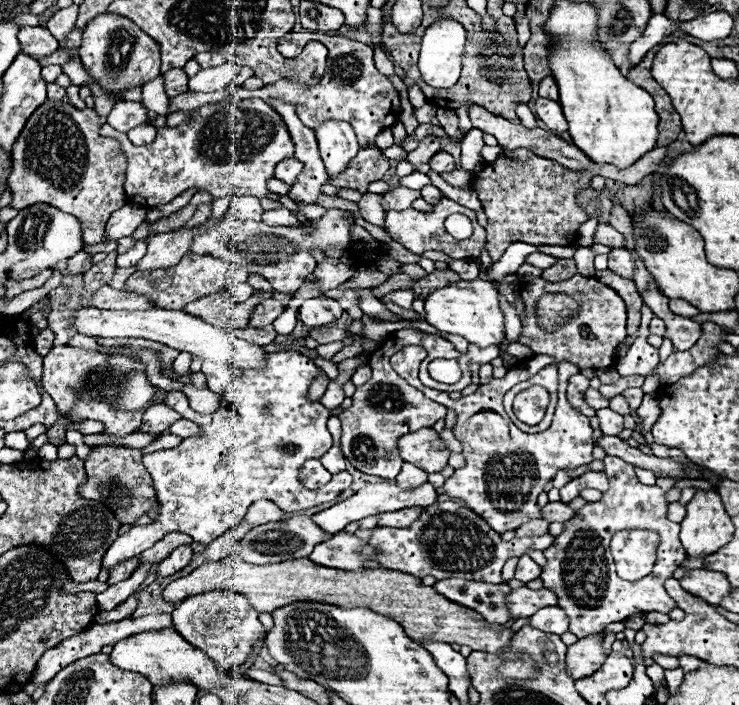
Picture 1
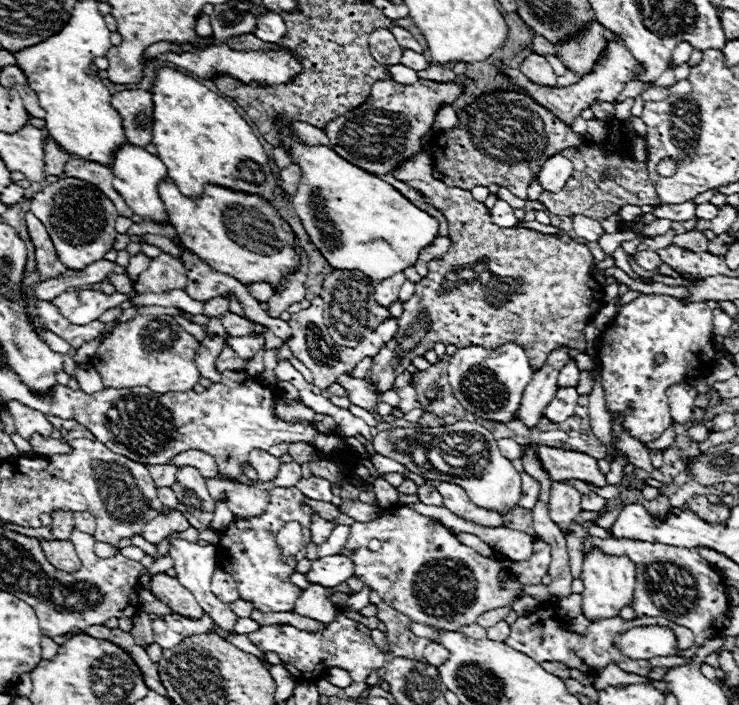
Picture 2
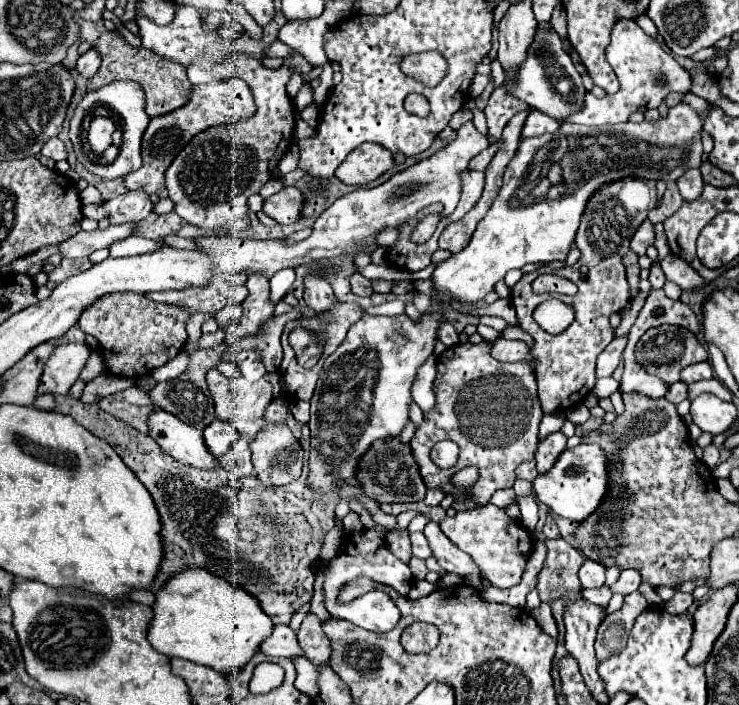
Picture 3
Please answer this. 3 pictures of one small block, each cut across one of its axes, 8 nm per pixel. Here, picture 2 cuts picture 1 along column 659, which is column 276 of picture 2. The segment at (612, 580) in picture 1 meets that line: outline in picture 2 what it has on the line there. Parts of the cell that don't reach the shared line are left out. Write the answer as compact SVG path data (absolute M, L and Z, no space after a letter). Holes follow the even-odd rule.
M272 488L268 490L270 502L260 516L234 516L232 522L222 530L218 542L218 564L236 580L240 598L252 600L256 610L260 612L292 612L296 600L300 598L302 590L290 582L290 574L296 572L294 562L306 558L306 550L302 550L296 558L288 564L280 560L280 550L276 546L276 532L286 522L300 522L304 530L304 540L310 540L310 524L312 516L316 514L308 504L304 504L304 494L292 488Z

